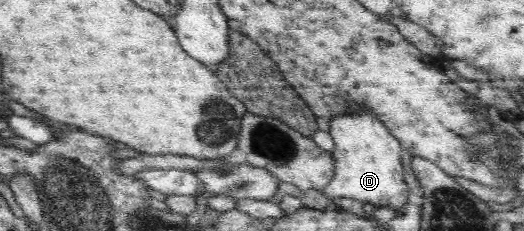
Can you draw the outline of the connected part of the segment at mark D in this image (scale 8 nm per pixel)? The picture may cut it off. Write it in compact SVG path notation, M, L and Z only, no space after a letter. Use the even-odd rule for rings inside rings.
M362 109L360 113L331 118L329 125L329 133L334 139L334 150L330 153L334 155L335 170L334 178L323 190L326 198L353 198L358 202L373 204L377 208L390 207L397 213L406 204L414 201L408 185L404 182L404 148L382 121Z

